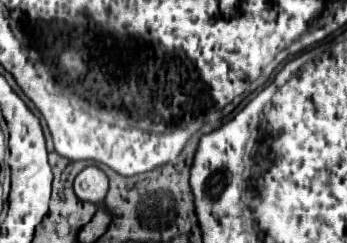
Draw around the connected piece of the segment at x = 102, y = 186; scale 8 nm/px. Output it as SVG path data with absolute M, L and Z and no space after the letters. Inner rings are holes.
M90 165L90 167L82 169L76 175L74 193L78 195L78 199L90 201L90 203L96 203L98 205L104 199L106 191L108 191L108 177L98 167Z

